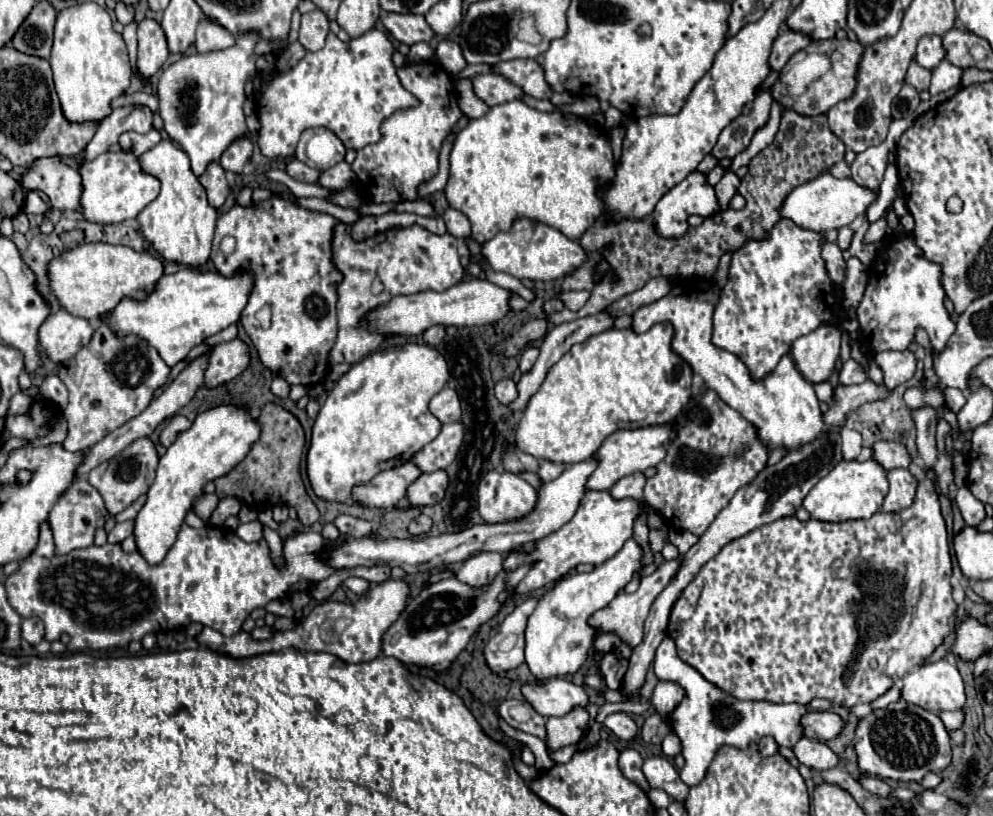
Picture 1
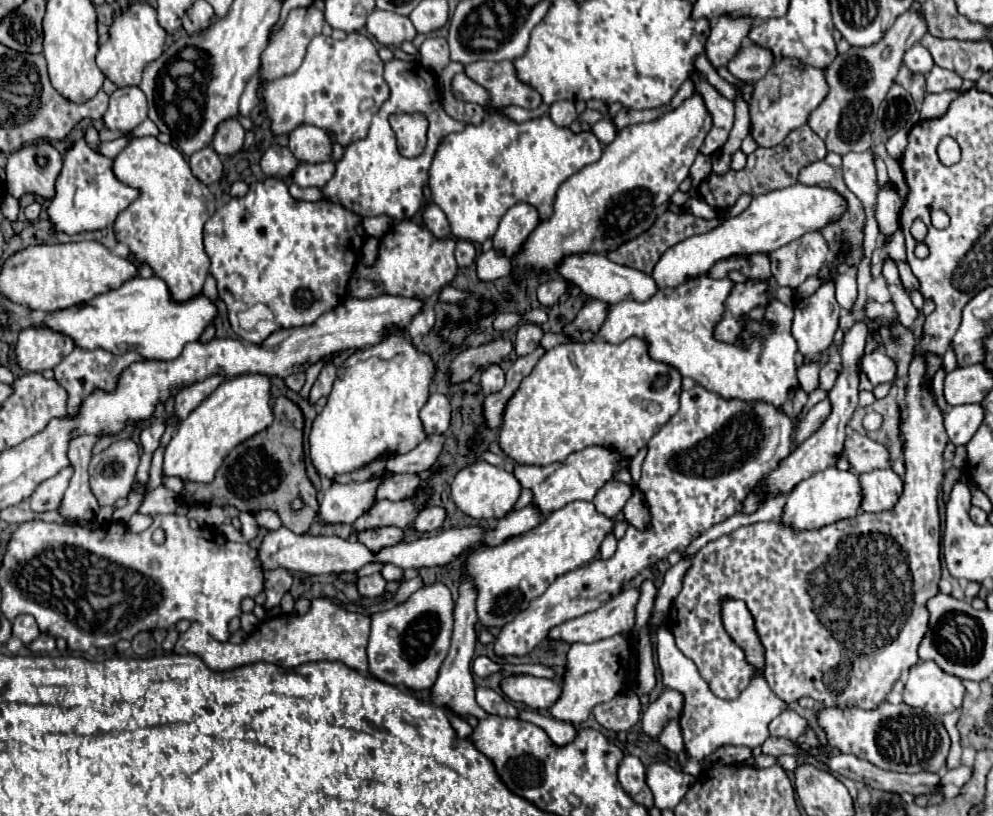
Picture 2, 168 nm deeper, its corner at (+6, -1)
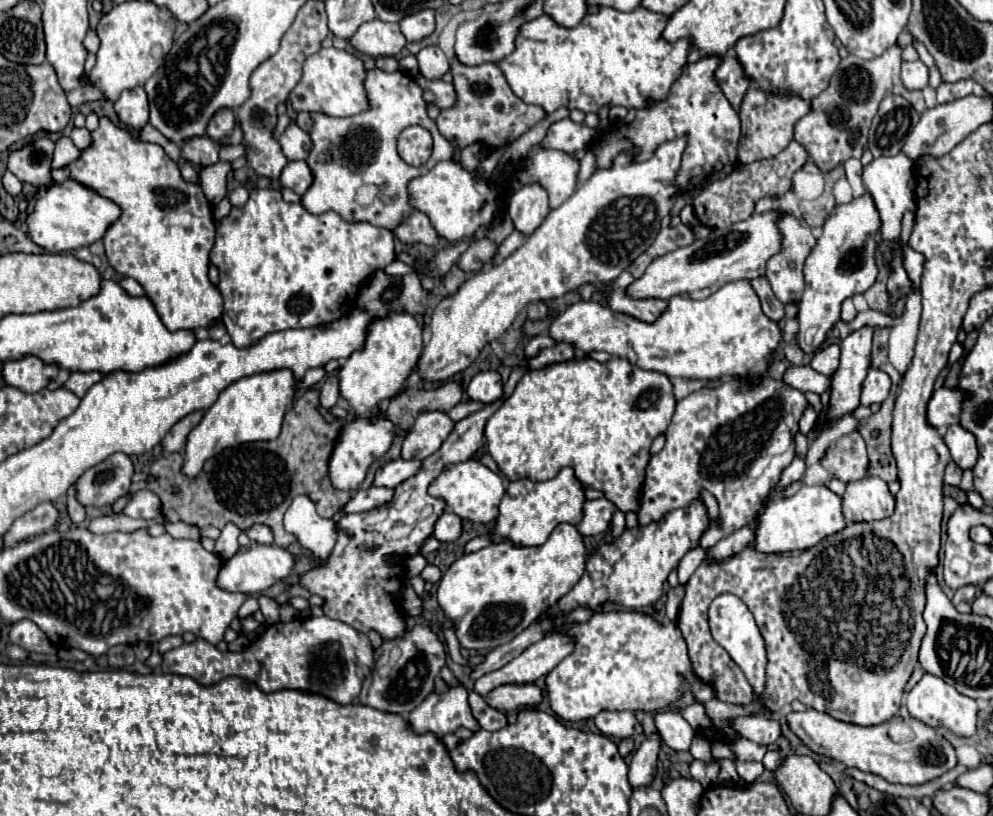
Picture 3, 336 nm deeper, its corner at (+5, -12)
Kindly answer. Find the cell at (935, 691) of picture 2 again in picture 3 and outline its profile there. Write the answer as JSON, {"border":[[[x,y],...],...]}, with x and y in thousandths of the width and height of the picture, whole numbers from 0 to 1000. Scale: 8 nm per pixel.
{"border":[[[931,825],[931,830],[920,839],[920,844],[912,849],[912,866],[920,881],[926,881],[935,891],[953,891],[963,903],[979,903],[983,898],[983,859],[965,849],[959,839],[937,825]]]}

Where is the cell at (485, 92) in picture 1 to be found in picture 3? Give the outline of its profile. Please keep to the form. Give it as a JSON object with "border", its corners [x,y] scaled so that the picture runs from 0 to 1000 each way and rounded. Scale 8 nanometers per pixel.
{"border":[[[423,89],[417,94],[417,99],[421,99],[421,104],[425,107],[425,114],[429,119],[429,129],[439,129],[443,134],[455,131],[459,126],[459,114],[455,102],[447,102],[447,99],[429,99]]]}

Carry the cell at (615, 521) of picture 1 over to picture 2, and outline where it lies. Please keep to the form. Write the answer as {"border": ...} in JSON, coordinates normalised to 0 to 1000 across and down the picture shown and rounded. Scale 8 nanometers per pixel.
{"border":[[[581,613],[581,615],[573,615],[571,620],[555,627],[545,645],[531,652],[529,657],[513,659],[505,669],[484,669],[482,674],[474,676],[470,681],[470,694],[468,694],[466,703],[478,708],[478,721],[482,725],[482,730],[480,730],[482,762],[492,770],[505,770],[507,765],[517,760],[517,755],[521,750],[529,748],[537,733],[545,730],[559,708],[563,708],[565,703],[571,703],[573,699],[579,699],[579,696],[585,696],[593,689],[597,689],[599,681],[603,679],[605,664],[609,662],[611,654],[617,652],[617,647],[619,647],[617,637],[603,630],[595,615]]]}

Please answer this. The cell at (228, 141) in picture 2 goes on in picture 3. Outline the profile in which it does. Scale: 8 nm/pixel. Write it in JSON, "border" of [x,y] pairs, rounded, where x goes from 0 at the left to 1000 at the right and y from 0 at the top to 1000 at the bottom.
{"border":[[[222,134],[213,146],[211,146],[211,153],[207,158],[207,165],[216,173],[222,173],[224,168],[232,165],[234,158],[238,153],[238,143],[236,143],[236,136],[234,134]]]}

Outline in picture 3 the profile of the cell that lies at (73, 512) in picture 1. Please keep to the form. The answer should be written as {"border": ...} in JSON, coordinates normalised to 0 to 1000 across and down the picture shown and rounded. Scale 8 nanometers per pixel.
{"border":[[[70,457],[68,467],[64,469],[66,477],[70,477],[73,482],[77,482],[79,487],[85,487],[85,482],[91,477],[91,472],[99,469],[103,464],[103,457]]]}

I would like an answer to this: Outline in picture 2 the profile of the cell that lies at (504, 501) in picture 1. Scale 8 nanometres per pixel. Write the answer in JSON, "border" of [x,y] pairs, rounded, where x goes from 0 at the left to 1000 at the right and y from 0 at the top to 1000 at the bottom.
{"border":[[[482,564],[482,566],[466,574],[454,593],[454,608],[456,608],[458,618],[468,630],[472,630],[474,635],[480,635],[480,637],[484,637],[484,635],[492,637],[494,627],[498,635],[509,632],[521,618],[523,605],[525,605],[525,593],[521,591],[521,586],[515,578],[505,576],[505,574],[501,574],[488,564]]]}

